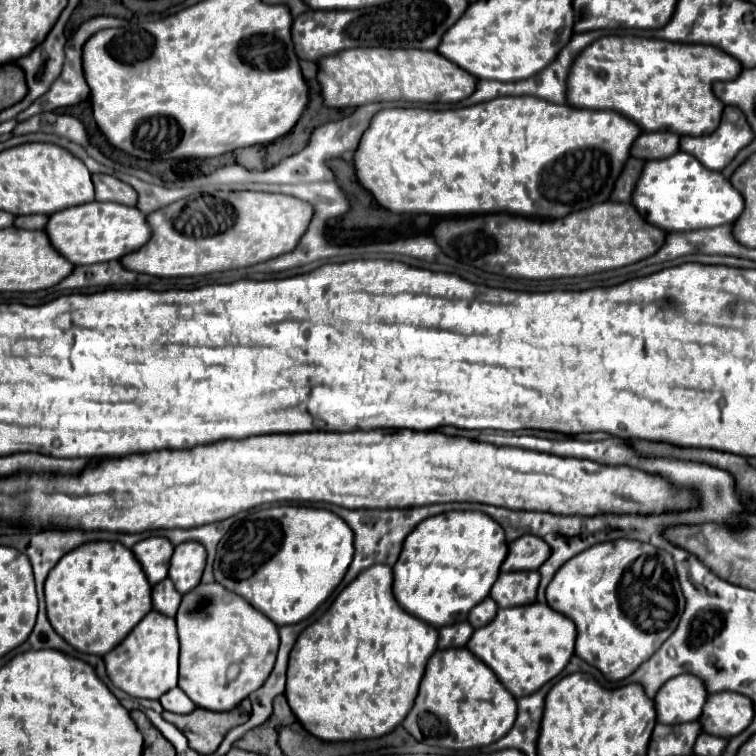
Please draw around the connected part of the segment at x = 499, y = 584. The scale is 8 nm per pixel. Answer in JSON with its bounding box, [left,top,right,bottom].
[490,572,538,608]

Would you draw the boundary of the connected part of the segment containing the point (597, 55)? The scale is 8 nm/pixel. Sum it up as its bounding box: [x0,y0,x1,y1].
[566,36,740,136]

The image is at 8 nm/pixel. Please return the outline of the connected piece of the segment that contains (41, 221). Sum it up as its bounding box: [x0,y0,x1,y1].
[14,214,48,230]

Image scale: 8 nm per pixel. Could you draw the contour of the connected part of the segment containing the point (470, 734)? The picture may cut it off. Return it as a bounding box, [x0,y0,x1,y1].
[402,648,516,750]

